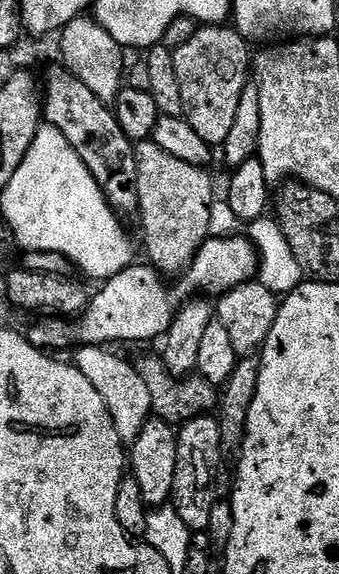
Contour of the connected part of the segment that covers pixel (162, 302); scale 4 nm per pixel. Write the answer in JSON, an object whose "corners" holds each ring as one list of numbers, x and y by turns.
{"corners":[[233,235,231,237,213,237,211,236,208,238,202,248,199,249,199,251,195,255,195,259,191,262,191,264,188,266,188,268,185,270,185,273,180,277,177,278,175,281,177,281,176,285,171,288,170,286,166,285,162,280,164,280,159,273,159,270,156,270,151,265,143,263,144,265,139,265,139,263,133,263,129,265,128,267,124,268,121,272,118,273,118,275,112,277,110,280,106,281,99,289,101,289,97,294,96,292,91,296,91,299,89,300,89,305,84,310,84,312,81,314,81,317,79,320,75,322,76,327,74,330,70,331,69,325,71,325,69,322,66,322,63,318,55,318,55,317,42,317,39,318,37,321,38,323,34,324,30,331,27,330,26,336,28,338,28,341,31,342,32,345,38,346,42,350,50,349,50,346,56,348,56,349,62,349,69,345,70,343,70,337,76,339,78,342,77,344,80,344,81,346,86,345,98,345,101,347,107,346,107,345,115,345,114,343,142,343,144,341,150,341,152,339,159,340,160,338,163,338,165,333,168,332,168,329,170,327,170,323,173,322,174,317,176,316,176,310,179,309,183,303,185,303,187,300,189,300,192,296,201,294,198,293,200,291,204,291,206,295,211,296,219,296,221,293,228,293,230,290,232,290,236,286,240,286,244,284,246,281,253,280,258,273,259,270,259,253,256,252,255,245,252,244,250,240,248,240,245,236,242,235]]}

